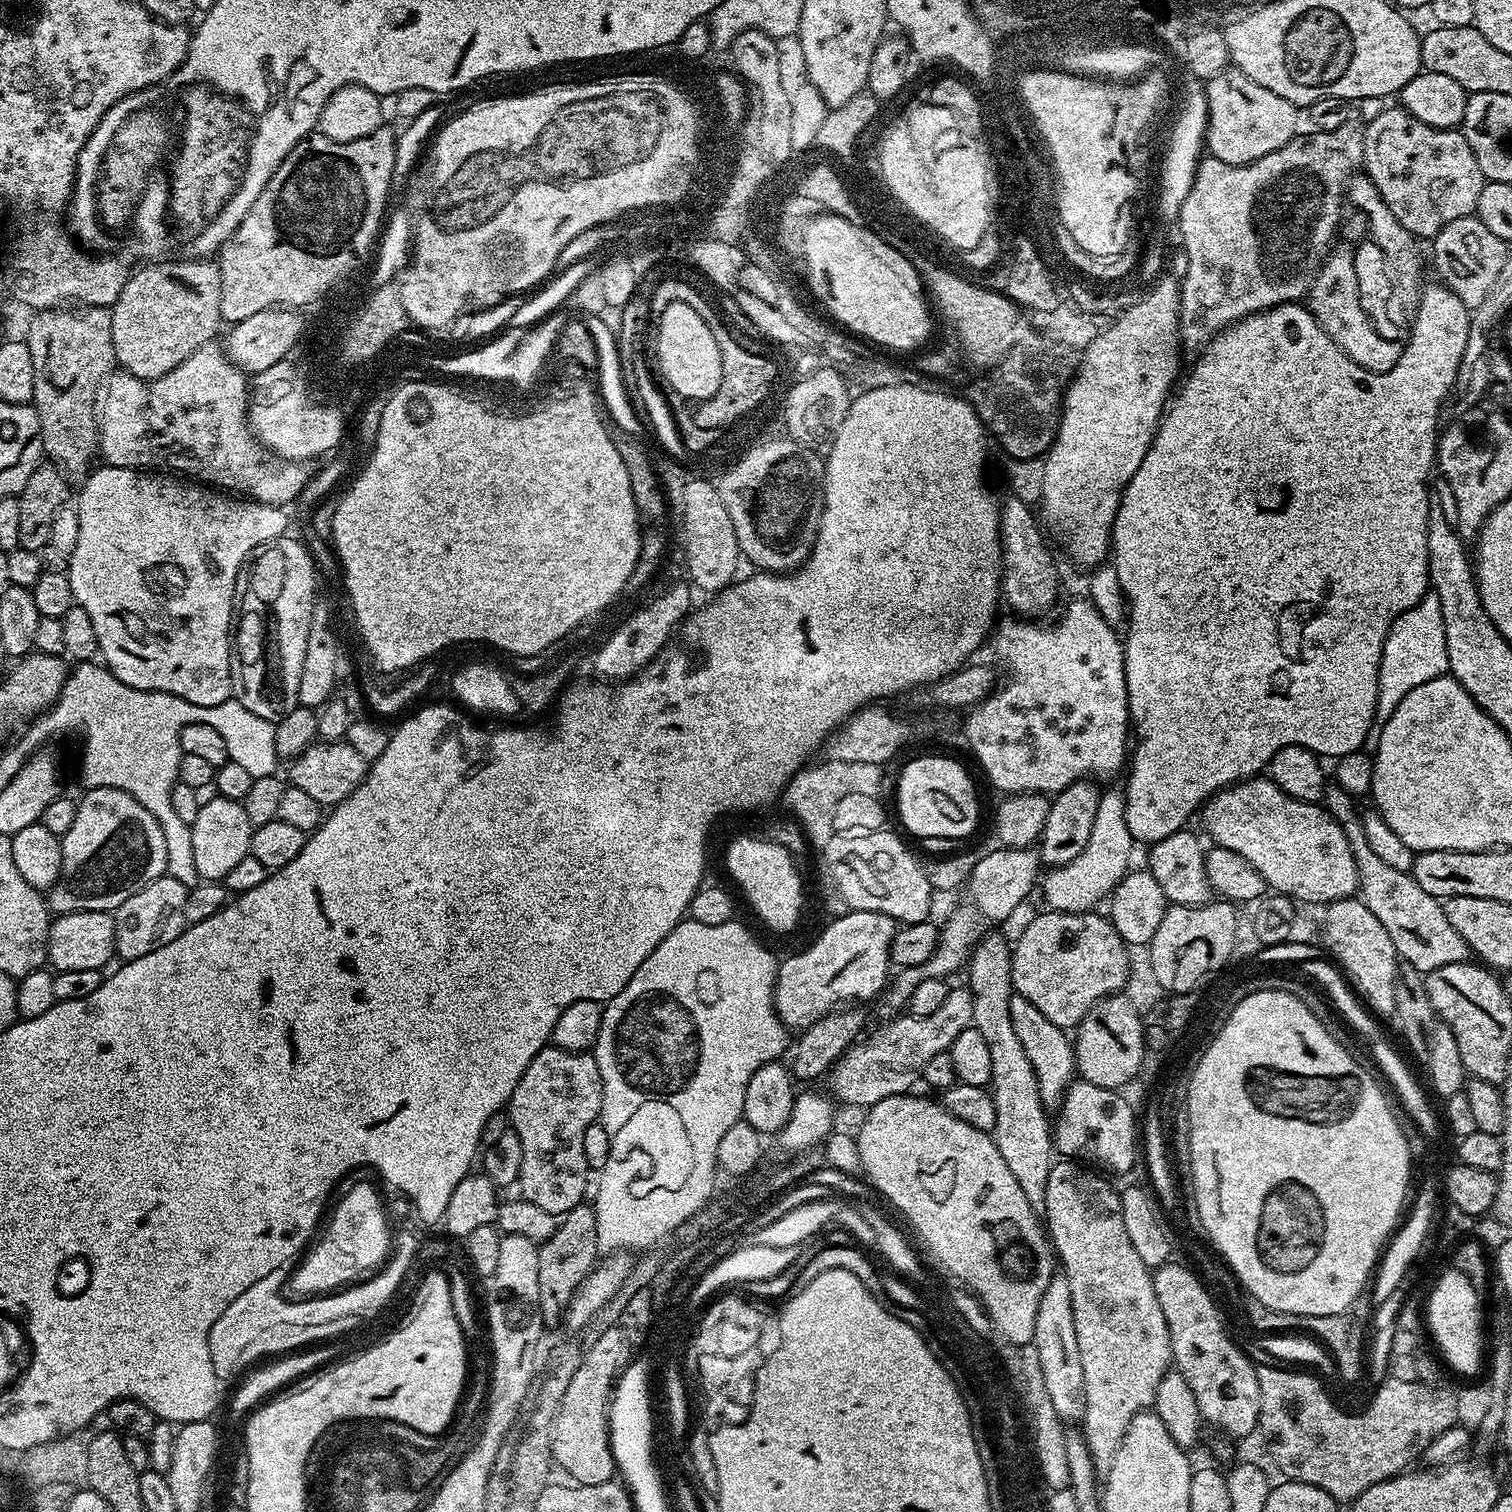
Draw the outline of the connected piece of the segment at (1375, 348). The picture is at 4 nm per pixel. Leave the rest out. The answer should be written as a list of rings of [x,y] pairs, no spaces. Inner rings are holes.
[[[1333,247],[1320,265],[1320,272],[1306,297],[1306,307],[1320,323],[1322,330],[1326,330],[1328,340],[1338,345],[1354,362],[1358,362],[1358,366],[1371,372],[1385,372],[1398,362],[1402,344],[1400,340],[1382,338],[1370,322],[1366,310],[1362,310],[1362,290],[1358,286],[1358,277],[1354,275],[1352,253],[1351,247]]]

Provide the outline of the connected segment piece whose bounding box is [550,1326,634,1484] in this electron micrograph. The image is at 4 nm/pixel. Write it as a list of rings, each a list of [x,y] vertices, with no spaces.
[[[619,1326],[598,1334],[598,1342],[582,1358],[578,1374],[570,1378],[570,1387],[562,1397],[562,1406],[554,1418],[550,1434],[553,1461],[576,1484],[606,1483],[613,1479],[616,1460],[608,1441],[608,1410],[616,1382],[633,1361],[632,1344],[626,1330]]]

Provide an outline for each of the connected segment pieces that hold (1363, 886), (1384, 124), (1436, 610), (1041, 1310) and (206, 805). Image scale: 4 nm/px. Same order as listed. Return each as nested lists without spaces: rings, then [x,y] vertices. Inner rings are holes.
[[[1332,786],[1324,793],[1323,807],[1337,820],[1346,834],[1346,842],[1350,842],[1350,850],[1354,854],[1354,862],[1358,866],[1359,899],[1382,922],[1386,934],[1390,934],[1390,942],[1394,942],[1397,957],[1405,965],[1414,967],[1421,974],[1427,974],[1451,964],[1462,964],[1469,959],[1470,953],[1462,934],[1450,926],[1444,913],[1443,903],[1437,897],[1426,894],[1418,882],[1414,882],[1411,874],[1402,870],[1393,870],[1386,866],[1370,850],[1370,842],[1366,842],[1366,830],[1362,830],[1362,816],[1356,813],[1354,796],[1339,786]]]
[[[1395,107],[1382,109],[1372,121],[1364,124],[1362,168],[1374,182],[1382,202],[1390,206],[1394,218],[1398,218],[1398,222],[1402,222],[1410,234],[1418,238],[1435,238],[1446,222],[1454,222],[1454,218],[1466,218],[1475,213],[1478,194],[1482,194],[1482,186],[1486,181],[1478,166],[1478,158],[1474,158],[1474,150],[1470,150],[1470,142],[1466,142],[1463,131],[1426,126],[1426,122],[1418,122],[1418,118],[1411,116],[1404,107]]]
[[[1430,590],[1390,626],[1388,637],[1382,646],[1378,670],[1375,723],[1382,726],[1390,722],[1390,714],[1398,710],[1398,702],[1402,702],[1402,698],[1406,698],[1406,694],[1410,694],[1414,686],[1422,686],[1422,682],[1430,682],[1447,672],[1446,626],[1442,623],[1442,602],[1438,594]]]
[[[1063,1274],[1053,1275],[1050,1286],[1046,1286],[1046,1294],[1042,1294],[1042,1302],[1038,1302],[1038,1318],[1034,1318],[1034,1338],[1031,1344],[1037,1348],[1043,1381],[1058,1418],[1061,1422],[1079,1421],[1084,1415],[1086,1402],[1086,1374],[1082,1374],[1082,1354],[1078,1354],[1078,1334],[1074,1334],[1074,1306],[1070,1302],[1070,1282]]]
[[[219,794],[213,800],[204,800],[198,810],[198,816],[192,823],[194,838],[194,867],[201,881],[222,882],[241,862],[250,855],[250,838],[254,825],[246,818],[246,810],[239,800],[231,800]]]

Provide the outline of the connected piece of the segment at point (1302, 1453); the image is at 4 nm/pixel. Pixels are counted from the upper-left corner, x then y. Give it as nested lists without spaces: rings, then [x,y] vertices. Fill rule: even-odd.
[[[1275,1366],[1257,1367],[1258,1390],[1260,1391],[1260,1423],[1259,1435],[1264,1435],[1268,1443],[1268,1452],[1281,1472],[1281,1477],[1288,1480],[1297,1480],[1310,1486],[1318,1486],[1326,1490],[1337,1502],[1351,1502],[1357,1500],[1370,1486],[1383,1480],[1390,1480],[1401,1475],[1409,1467],[1411,1460],[1420,1460],[1424,1451],[1434,1442],[1434,1438],[1453,1427],[1456,1420],[1456,1404],[1444,1392],[1435,1392],[1428,1388],[1427,1383],[1417,1382],[1409,1378],[1398,1381],[1388,1378],[1379,1385],[1372,1405],[1365,1412],[1356,1412],[1351,1416],[1348,1410],[1333,1408],[1330,1399],[1317,1388],[1312,1380],[1306,1376],[1289,1375],[1288,1372],[1279,1372]]]

